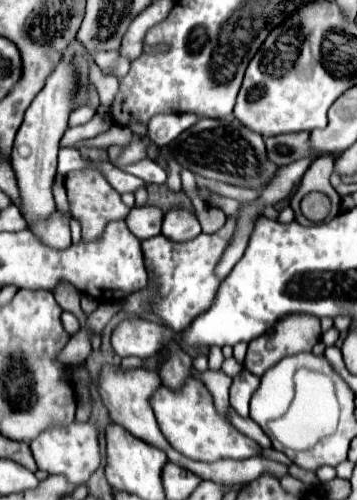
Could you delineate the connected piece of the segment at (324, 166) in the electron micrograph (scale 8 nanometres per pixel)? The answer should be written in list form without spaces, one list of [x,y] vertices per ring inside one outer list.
[[[319,157],[319,159],[315,159],[311,163],[311,167],[305,171],[305,175],[303,175],[297,191],[293,193],[293,197],[289,201],[291,209],[295,211],[295,221],[297,223],[307,225],[307,219],[301,215],[301,209],[299,209],[299,201],[301,201],[301,197],[305,193],[309,193],[309,191],[323,191],[323,193],[327,193],[331,197],[331,201],[339,201],[341,199],[337,195],[337,191],[329,183],[329,175],[331,173],[333,173],[333,159],[331,157]]]

